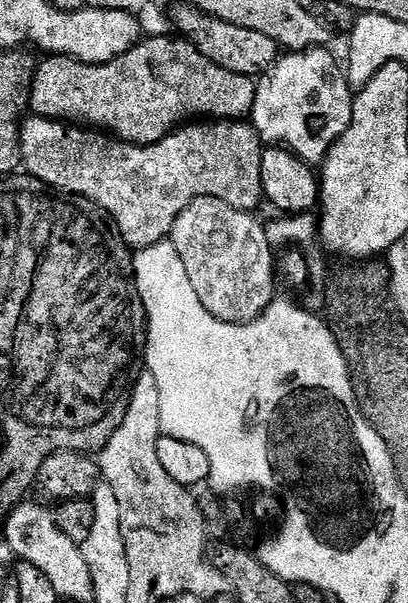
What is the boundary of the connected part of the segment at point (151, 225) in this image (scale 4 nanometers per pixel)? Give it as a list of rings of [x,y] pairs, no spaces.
[[[31,116],[22,123],[22,127],[26,173],[39,178],[47,186],[69,194],[80,194],[101,204],[101,208],[113,216],[123,239],[132,248],[152,246],[170,239],[175,221],[195,198],[225,200],[233,208],[255,212],[258,211],[259,198],[261,202],[265,194],[262,172],[265,146],[254,125],[243,120],[203,120],[198,124],[187,124],[152,146],[135,146],[106,132],[80,128],[53,118]]]

